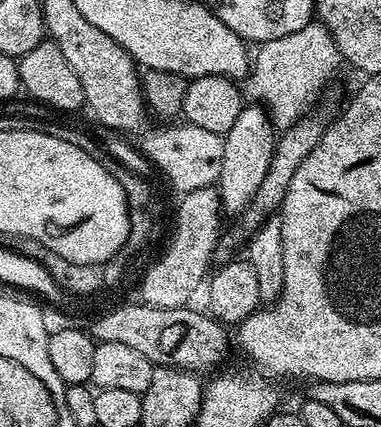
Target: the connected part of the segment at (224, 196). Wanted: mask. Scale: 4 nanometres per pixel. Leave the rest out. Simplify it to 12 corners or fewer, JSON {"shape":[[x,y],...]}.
{"shape":[[246,104],[223,135],[220,209],[251,204],[276,151],[278,130]]}

